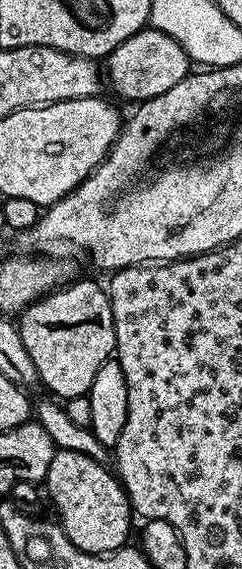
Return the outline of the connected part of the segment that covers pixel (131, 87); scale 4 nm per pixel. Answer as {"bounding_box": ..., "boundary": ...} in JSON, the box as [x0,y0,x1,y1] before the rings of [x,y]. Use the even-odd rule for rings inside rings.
{"bounding_box":[107,29,191,101],"boundary":[[[146,29],[136,31],[127,41],[123,41],[107,56],[107,83],[113,86],[117,95],[125,99],[144,101],[167,93],[167,89],[179,85],[191,71],[189,54],[167,33]]]}

